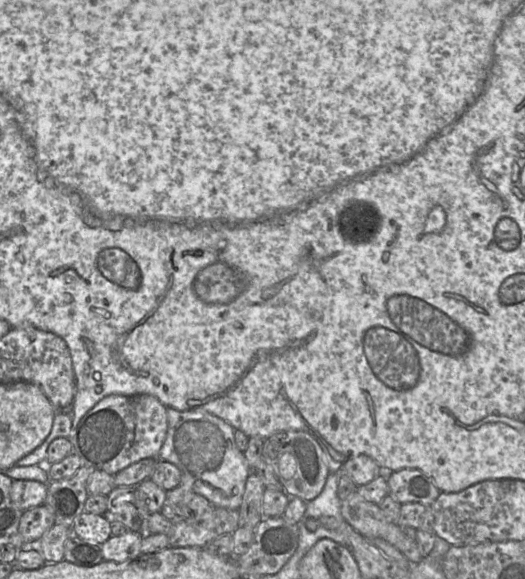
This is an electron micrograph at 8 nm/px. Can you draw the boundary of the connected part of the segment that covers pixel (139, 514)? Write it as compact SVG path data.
M137 485L115 487L107 495L107 508L103 516L110 522L120 522L141 536L150 535L150 512L141 499Z

